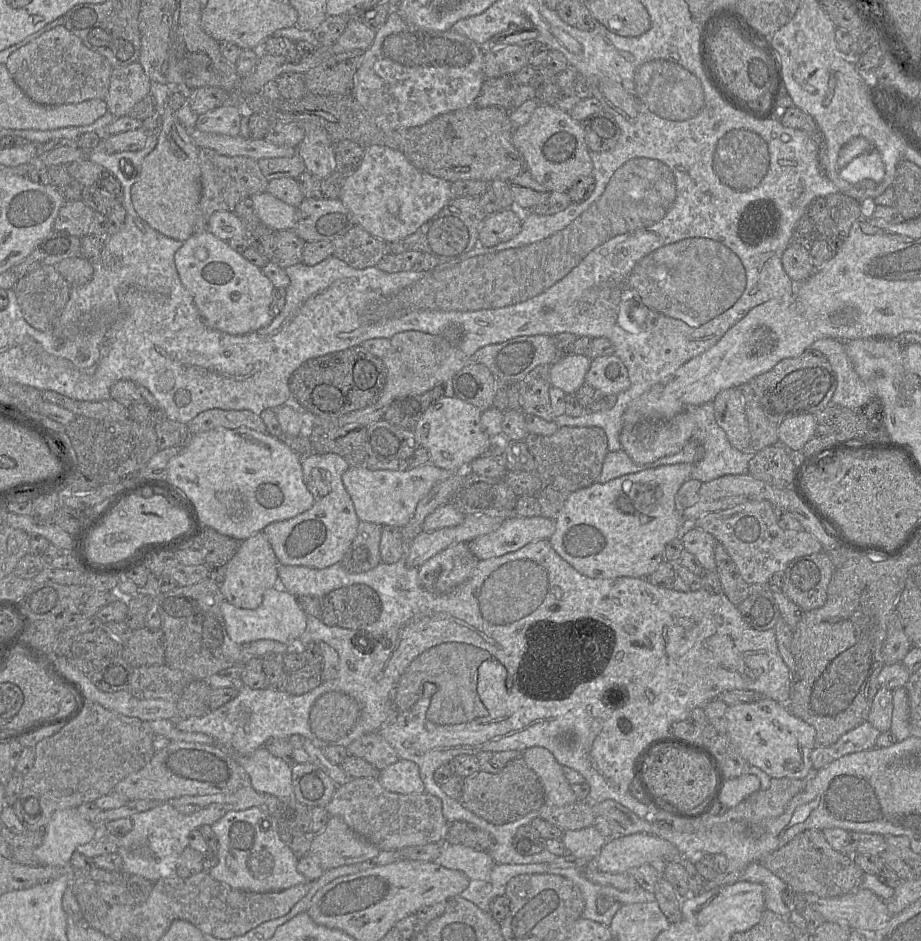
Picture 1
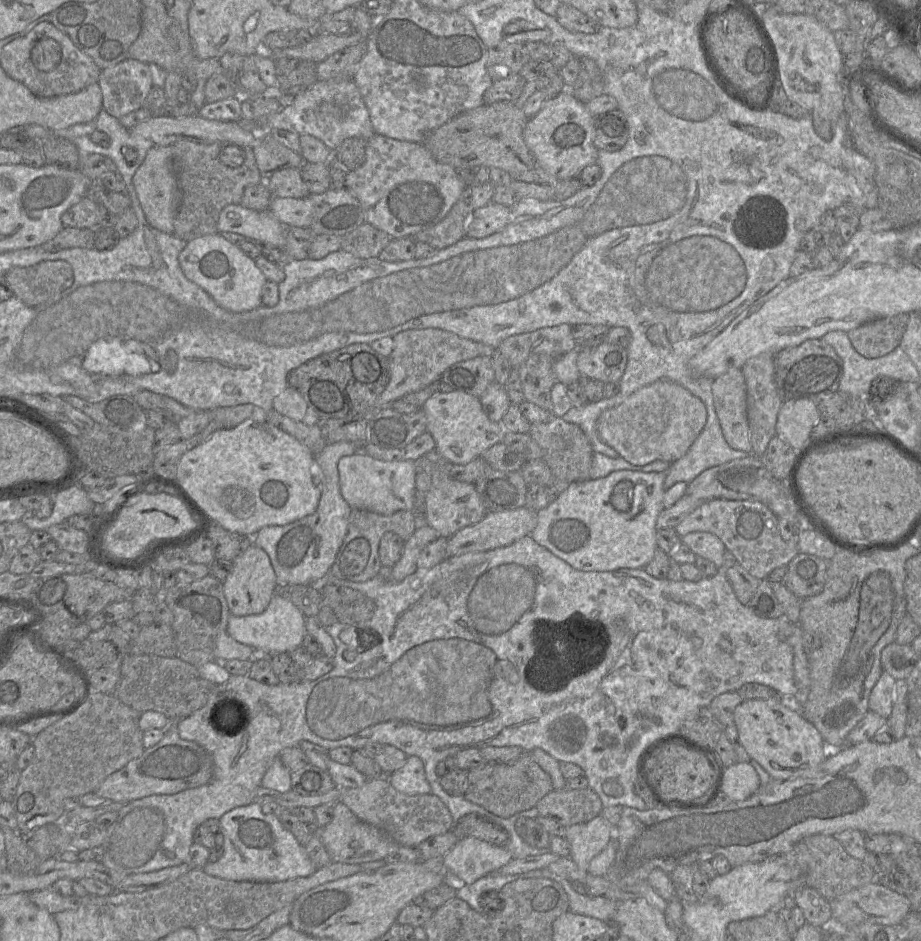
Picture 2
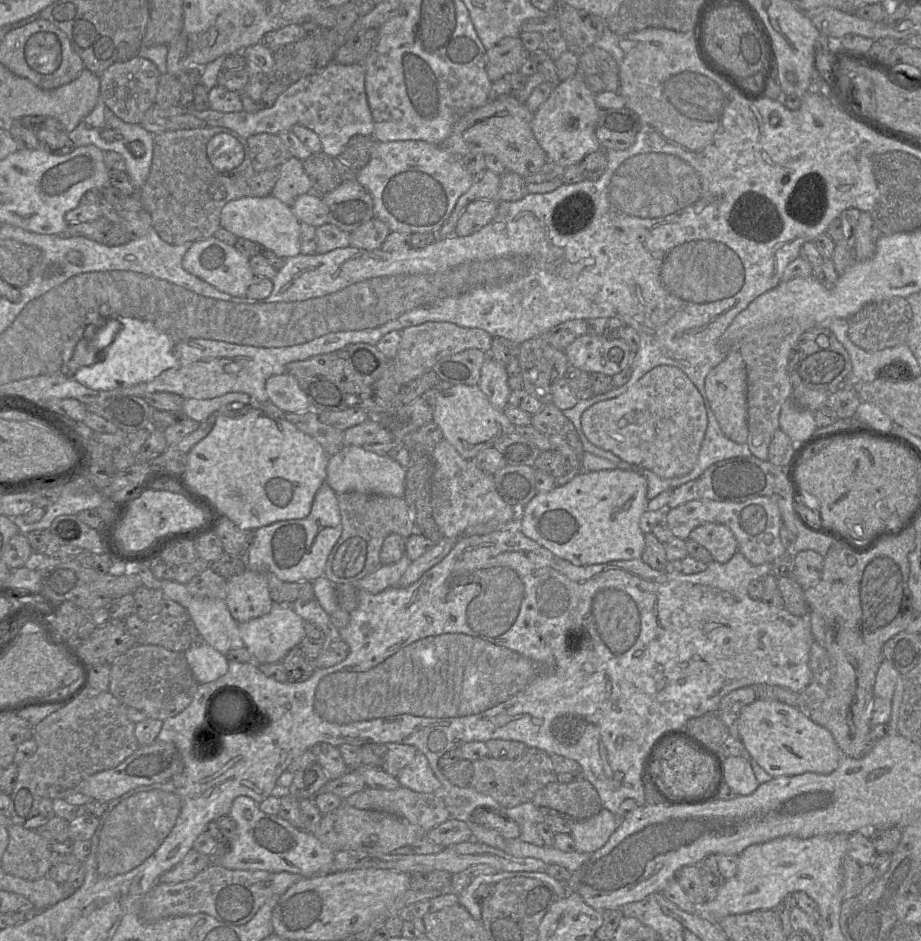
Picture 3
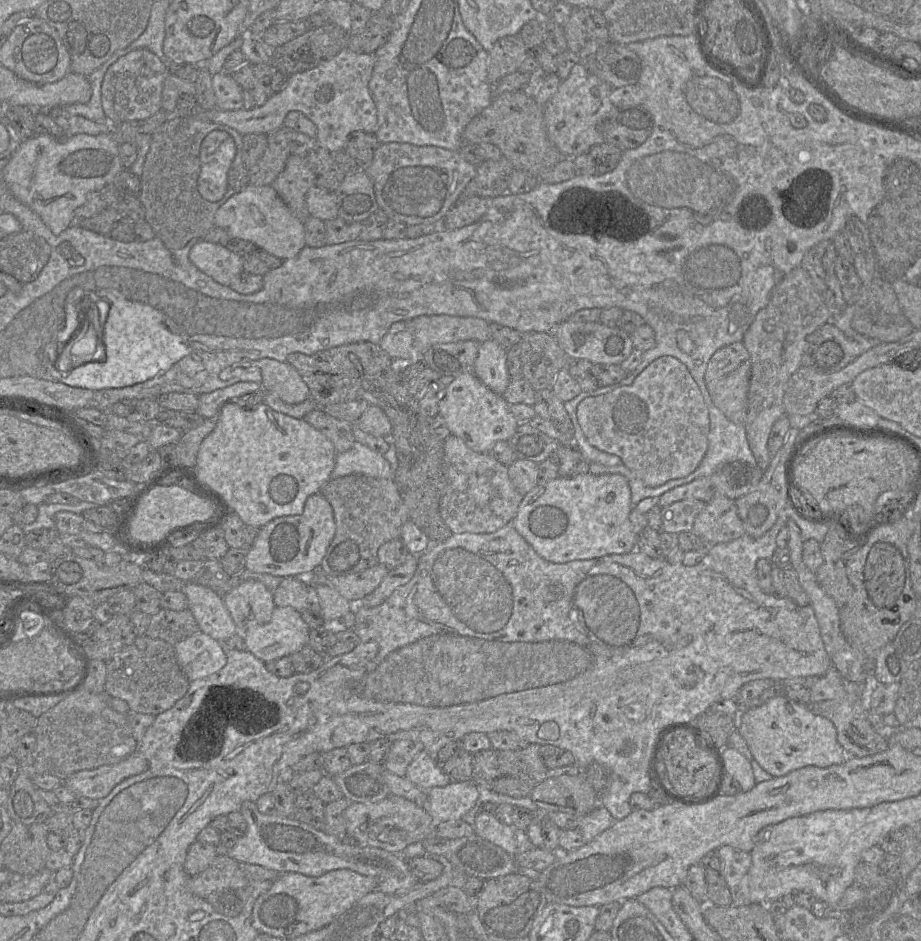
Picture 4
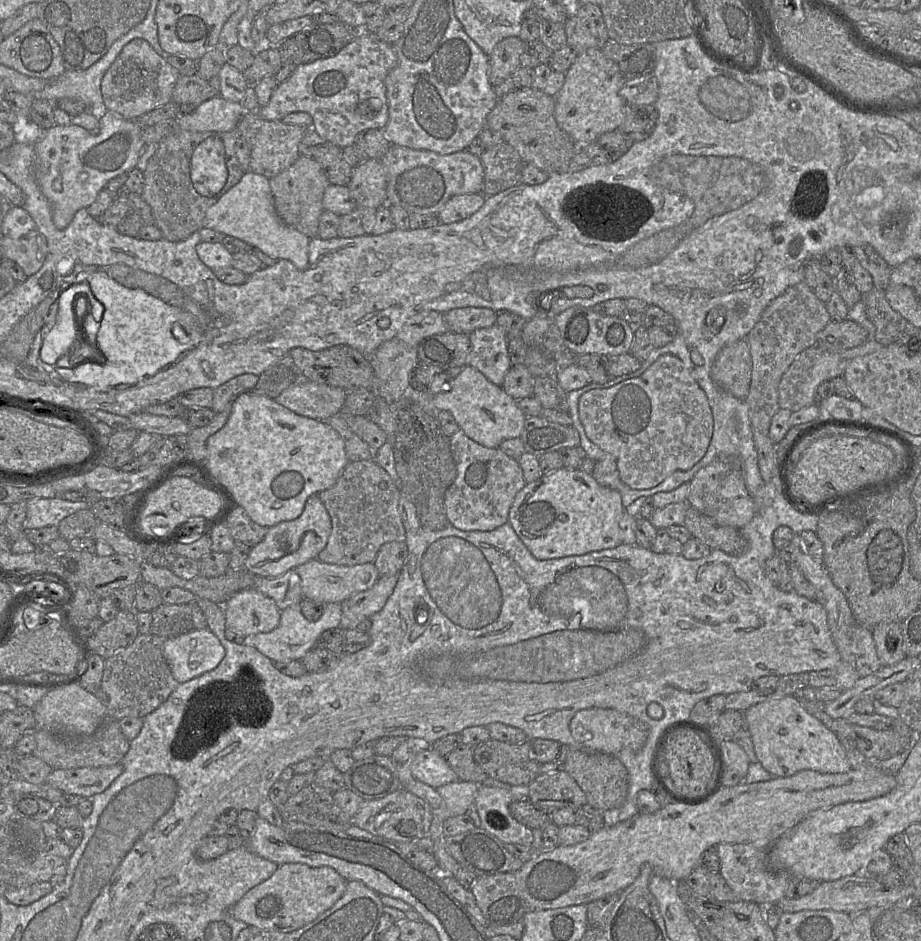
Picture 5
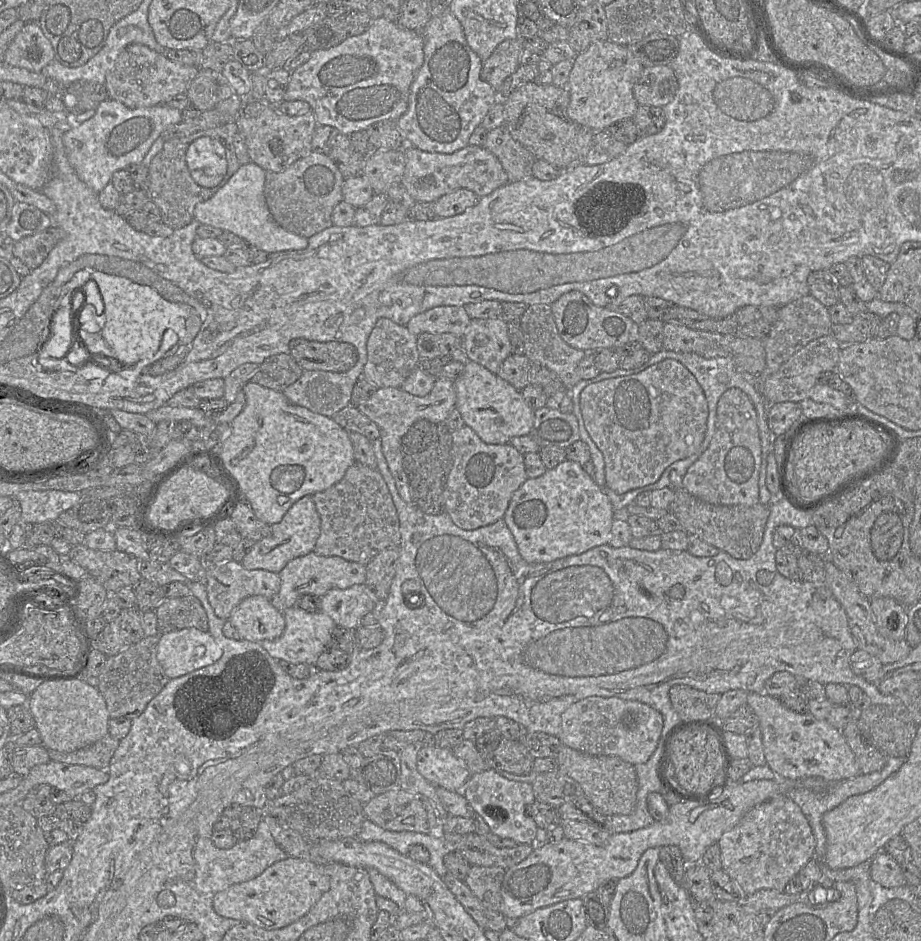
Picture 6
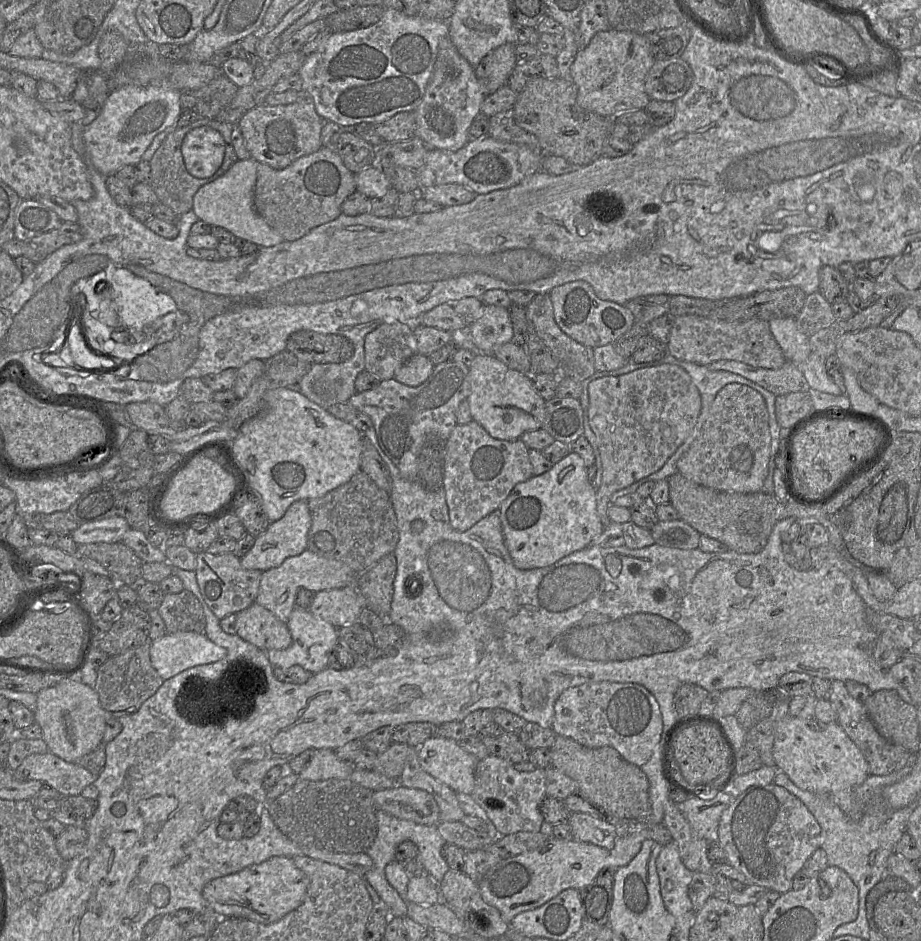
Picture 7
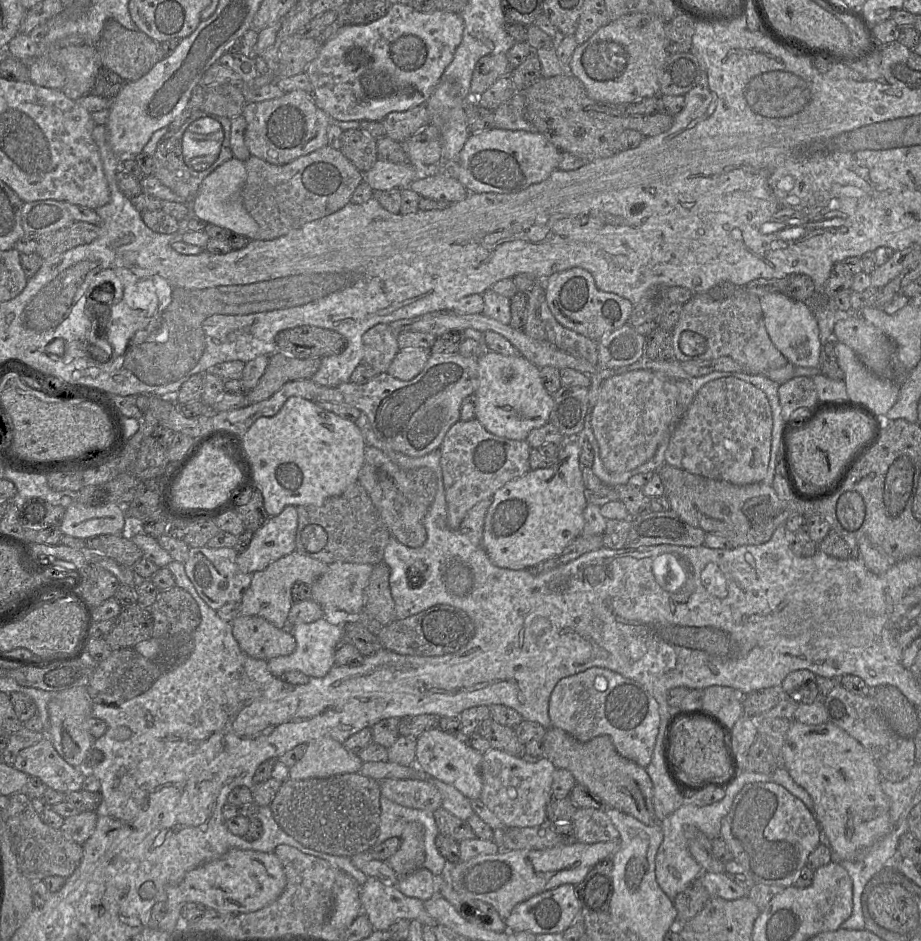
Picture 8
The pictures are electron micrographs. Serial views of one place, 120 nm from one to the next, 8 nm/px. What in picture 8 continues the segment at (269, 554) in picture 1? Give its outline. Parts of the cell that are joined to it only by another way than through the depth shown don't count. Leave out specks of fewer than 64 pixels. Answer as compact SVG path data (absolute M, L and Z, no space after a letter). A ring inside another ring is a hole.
M238 615L231 624L240 649L255 659L269 661L290 655L296 649L296 640L289 629L277 628L262 617Z

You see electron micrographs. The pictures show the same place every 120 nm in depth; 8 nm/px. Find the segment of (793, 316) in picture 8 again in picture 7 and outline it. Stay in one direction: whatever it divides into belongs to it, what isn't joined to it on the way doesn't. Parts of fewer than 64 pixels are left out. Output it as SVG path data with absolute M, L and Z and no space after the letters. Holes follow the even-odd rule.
M795 317L773 318L768 323L785 360L802 372L810 389L833 395L842 394L827 375L824 367L826 359L812 352L810 337L801 329Z

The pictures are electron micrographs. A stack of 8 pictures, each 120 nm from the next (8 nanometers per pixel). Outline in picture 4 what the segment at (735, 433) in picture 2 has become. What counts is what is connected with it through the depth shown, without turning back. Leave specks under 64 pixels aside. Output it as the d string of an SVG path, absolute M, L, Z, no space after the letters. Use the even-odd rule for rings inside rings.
M741 341L718 349L710 358L705 371L705 384L713 404L736 424L745 425L750 370L750 355Z

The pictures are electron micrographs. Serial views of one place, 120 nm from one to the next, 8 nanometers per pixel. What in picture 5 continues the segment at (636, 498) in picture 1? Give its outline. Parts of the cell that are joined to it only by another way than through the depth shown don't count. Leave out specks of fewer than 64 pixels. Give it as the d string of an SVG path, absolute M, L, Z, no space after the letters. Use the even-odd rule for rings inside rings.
M562 467L526 483L514 498L508 523L536 559L550 560L623 544L619 522L624 513L618 491L600 485L593 475L581 469Z

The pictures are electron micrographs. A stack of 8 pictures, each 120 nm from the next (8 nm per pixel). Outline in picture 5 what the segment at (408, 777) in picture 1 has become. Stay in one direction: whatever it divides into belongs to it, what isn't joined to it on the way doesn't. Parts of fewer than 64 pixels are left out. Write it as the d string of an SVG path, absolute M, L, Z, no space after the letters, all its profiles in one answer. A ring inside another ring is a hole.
M431 747L416 755L411 771L416 780L435 789L458 780L446 758L437 754Z

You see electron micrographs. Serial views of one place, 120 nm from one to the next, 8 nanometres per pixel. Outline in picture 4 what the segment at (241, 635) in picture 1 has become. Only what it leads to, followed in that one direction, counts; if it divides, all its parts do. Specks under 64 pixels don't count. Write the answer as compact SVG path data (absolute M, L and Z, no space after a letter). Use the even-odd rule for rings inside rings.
M278 606L269 622L239 633L243 634L247 650L267 663L290 657L307 646L310 630L298 610Z

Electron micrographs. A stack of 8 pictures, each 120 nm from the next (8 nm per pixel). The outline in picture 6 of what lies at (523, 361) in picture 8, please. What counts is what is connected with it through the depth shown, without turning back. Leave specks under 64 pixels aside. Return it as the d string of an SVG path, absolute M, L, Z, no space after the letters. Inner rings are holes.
M465 360L462 373L455 379L456 405L465 425L472 428L487 444L506 444L516 436L530 433L534 410L524 401L521 392L498 374L484 366Z

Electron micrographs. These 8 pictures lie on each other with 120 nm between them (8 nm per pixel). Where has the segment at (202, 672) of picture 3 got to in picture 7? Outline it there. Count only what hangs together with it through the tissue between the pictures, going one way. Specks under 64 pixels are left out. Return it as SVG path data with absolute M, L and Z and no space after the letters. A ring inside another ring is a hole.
M176 632L151 641L149 654L152 666L164 680L168 680L188 668L224 658L226 649L210 641L203 633Z

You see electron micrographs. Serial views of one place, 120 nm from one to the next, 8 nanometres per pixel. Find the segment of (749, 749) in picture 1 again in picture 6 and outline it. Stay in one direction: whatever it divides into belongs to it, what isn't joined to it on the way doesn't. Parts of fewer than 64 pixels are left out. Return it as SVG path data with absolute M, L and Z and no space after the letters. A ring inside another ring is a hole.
M748 693L746 703L758 719L766 764L778 778L820 777L836 783L860 774L855 755L842 731L826 720L817 720L809 713L795 712L785 707L779 698L765 693Z

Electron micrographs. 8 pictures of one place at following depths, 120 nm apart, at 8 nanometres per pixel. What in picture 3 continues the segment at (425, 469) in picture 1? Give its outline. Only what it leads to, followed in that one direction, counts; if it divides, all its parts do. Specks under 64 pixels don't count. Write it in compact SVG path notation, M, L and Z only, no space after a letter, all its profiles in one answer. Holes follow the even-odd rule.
M344 446L330 456L326 483L337 493L361 492L403 498L405 495L406 468L392 458L383 457L359 446Z

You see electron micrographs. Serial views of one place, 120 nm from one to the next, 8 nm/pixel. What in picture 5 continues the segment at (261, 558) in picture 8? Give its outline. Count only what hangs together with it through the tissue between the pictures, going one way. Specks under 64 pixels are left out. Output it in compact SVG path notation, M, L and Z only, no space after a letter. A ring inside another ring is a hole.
M318 494L310 496L301 515L270 527L264 539L251 548L244 569L261 577L278 577L297 566L317 558L331 533L331 519Z

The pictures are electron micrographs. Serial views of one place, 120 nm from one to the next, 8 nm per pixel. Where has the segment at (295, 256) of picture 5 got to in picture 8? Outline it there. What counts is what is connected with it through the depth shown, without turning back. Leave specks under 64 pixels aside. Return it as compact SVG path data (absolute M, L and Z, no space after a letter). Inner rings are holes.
M233 157L212 171L201 183L195 199L190 203L199 219L245 236L257 239L259 225L244 207L242 188L247 179L245 163Z

